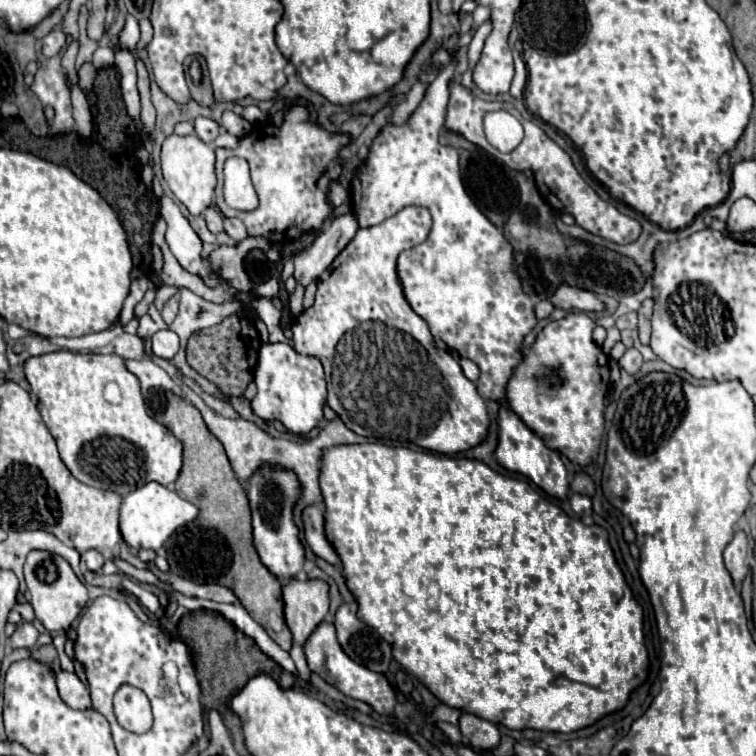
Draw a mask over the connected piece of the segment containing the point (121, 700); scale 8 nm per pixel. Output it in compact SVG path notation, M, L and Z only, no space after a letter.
M124 684L118 688L114 694L114 714L120 726L134 734L146 734L154 724L148 696L136 686Z

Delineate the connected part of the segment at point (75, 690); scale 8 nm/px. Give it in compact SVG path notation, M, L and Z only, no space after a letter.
M60 670L60 672L56 674L56 684L58 684L60 698L62 698L70 708L78 708L78 710L90 708L88 688L80 682L80 678L78 678L74 672Z

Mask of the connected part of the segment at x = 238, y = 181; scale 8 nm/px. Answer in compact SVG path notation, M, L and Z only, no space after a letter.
M228 158L224 166L224 198L236 210L252 210L258 204L250 182L250 168L244 158Z

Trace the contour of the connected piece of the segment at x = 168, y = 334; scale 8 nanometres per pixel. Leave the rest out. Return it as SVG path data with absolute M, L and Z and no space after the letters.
M160 330L152 336L152 352L160 358L172 360L178 352L178 336L172 330Z

